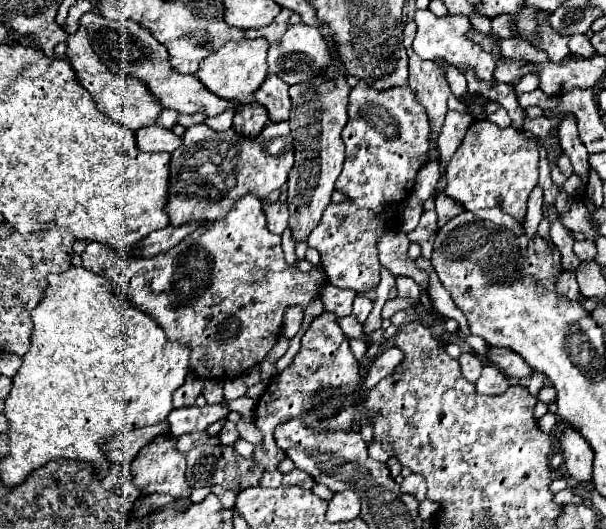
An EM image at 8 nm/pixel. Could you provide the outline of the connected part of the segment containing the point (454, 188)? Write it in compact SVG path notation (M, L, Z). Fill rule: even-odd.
M487 119L475 121L467 133L455 157L447 165L447 191L445 195L459 201L467 211L479 211L485 207L503 207L519 223L525 221L527 199L537 185L539 149L537 141L525 137L513 127L499 127Z

